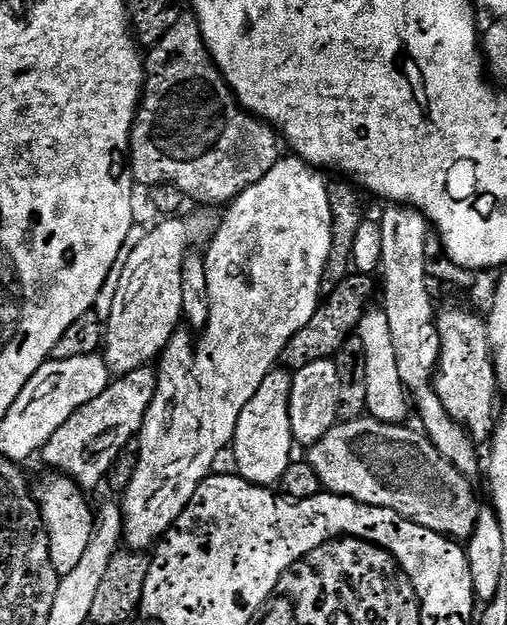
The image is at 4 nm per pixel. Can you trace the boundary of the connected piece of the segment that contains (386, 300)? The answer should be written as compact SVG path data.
M390 206L387 209L387 212L380 216L384 234L384 254L380 269L380 306L388 314L388 326L392 326L392 346L396 346L396 366L400 366L400 378L407 390L412 393L412 404L416 409L416 416L422 419L421 431L425 432L432 446L436 446L436 450L453 468L470 478L478 468L478 452L474 449L475 441L461 424L457 424L450 417L448 410L440 402L438 393L434 391L432 383L438 371L442 339L438 333L436 307L434 308L434 300L430 297L431 273L428 271L428 263L426 264L426 247L430 244L430 236L432 237L430 222L414 208Z

